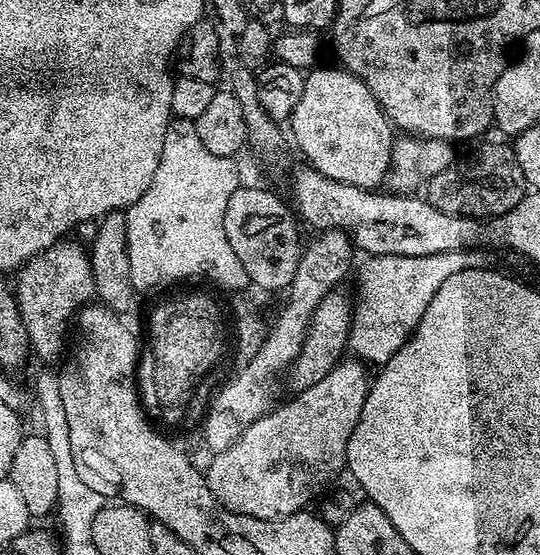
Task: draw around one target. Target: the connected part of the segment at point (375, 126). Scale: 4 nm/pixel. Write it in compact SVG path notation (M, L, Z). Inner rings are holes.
M320 66L306 73L301 102L289 121L295 144L310 167L325 178L366 190L378 189L391 168L393 125L379 108L371 91L342 67Z

